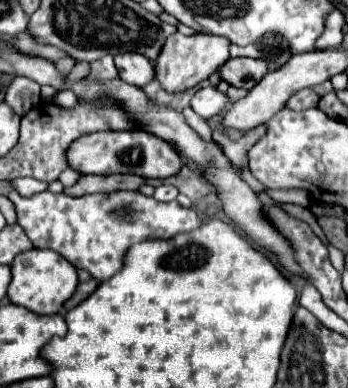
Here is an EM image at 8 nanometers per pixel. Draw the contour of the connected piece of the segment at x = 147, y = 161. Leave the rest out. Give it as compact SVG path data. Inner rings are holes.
M100 131L90 133L72 143L68 149L70 167L80 171L82 175L112 175L112 173L132 173L146 179L166 179L178 175L182 169L182 159L176 151L156 135L146 131Z

